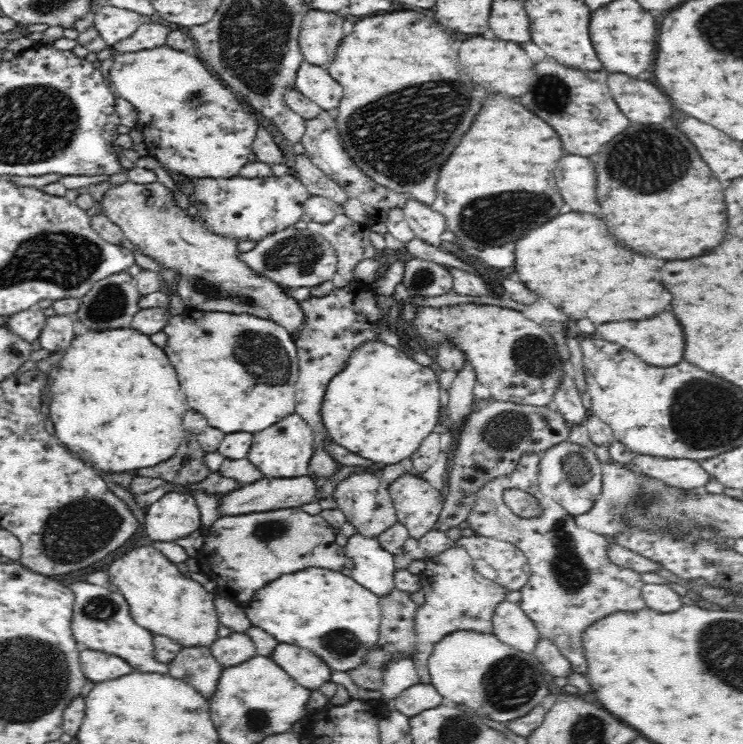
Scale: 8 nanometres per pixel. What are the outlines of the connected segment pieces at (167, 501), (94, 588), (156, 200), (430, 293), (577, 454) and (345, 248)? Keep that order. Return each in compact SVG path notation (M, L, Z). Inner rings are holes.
M166 491L145 513L150 541L172 541L200 529L197 498L184 491Z
M80 580L70 582L65 587L73 597L69 624L71 638L80 648L117 654L125 658L132 666L136 666L138 671L167 674L167 666L156 664L150 656L152 636L132 622L128 614L128 604L120 593L112 592L106 587L91 584L88 581L80 582Z
M122 182L122 184L114 184L114 186L110 186L106 192L104 192L104 196L102 196L101 205L103 214L106 214L108 218L115 224L121 227L121 232L124 234L124 238L129 239L132 243L136 244L142 252L151 258L154 258L160 266L162 266L162 270L166 268L172 268L176 272L180 272L180 276L182 276L177 292L184 303L189 306L189 308L198 308L201 311L226 311L226 312L234 312L234 313L252 313L260 318L265 318L268 320L273 320L278 324L282 325L286 330L293 331L295 327L299 325L301 321L301 313L299 312L299 308L296 306L296 300L288 296L286 290L284 290L280 285L268 280L264 276L257 276L254 271L248 268L243 262L237 259L238 250L236 249L236 244L238 242L232 242L230 240L226 240L224 237L215 237L213 234L208 233L204 230L198 223L198 218L196 216L191 216L188 211L182 210L178 205L176 205L176 201L174 200L174 195L159 182L152 182L148 184L136 183L136 182Z
M412 258L405 262L401 285L408 297L428 300L452 290L452 275L440 264Z
M564 442L541 454L539 466L540 490L544 486L550 490L550 498L573 517L586 514L597 504L602 494L602 465L597 461L593 452L576 443Z
M338 214L326 224L310 221L307 224L307 228L323 236L324 240L332 245L332 248L337 254L337 274L332 278L335 286L340 286L340 282L353 281L352 268L354 268L360 260L372 258L374 254L376 254L377 249L372 245L370 237L368 236L369 229L364 227L360 222L352 220L352 218L346 214Z

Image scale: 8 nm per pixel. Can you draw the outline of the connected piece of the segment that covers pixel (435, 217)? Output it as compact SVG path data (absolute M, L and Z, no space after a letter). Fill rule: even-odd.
M408 199L403 206L403 217L413 237L430 246L439 246L440 236L445 231L445 220L431 208Z

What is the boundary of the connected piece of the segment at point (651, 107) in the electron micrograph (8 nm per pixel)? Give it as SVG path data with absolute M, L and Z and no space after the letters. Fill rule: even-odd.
M608 72L608 88L620 110L634 122L658 124L672 114L668 98L650 82L634 80L620 72Z

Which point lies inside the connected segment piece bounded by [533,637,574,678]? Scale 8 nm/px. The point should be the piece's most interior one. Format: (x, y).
(550, 657)

